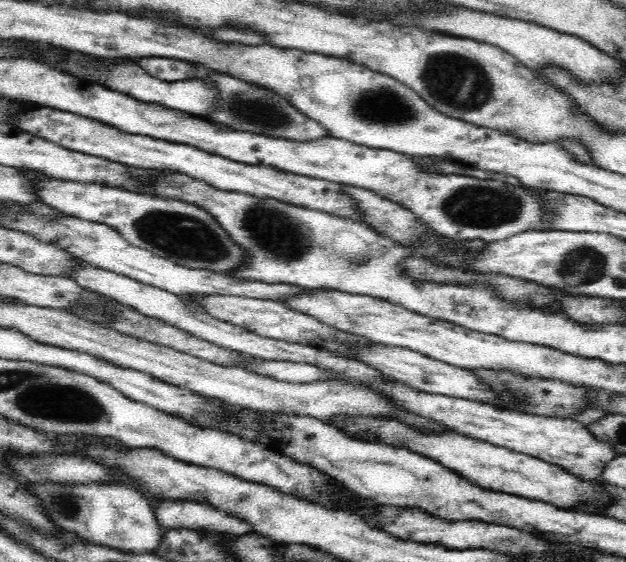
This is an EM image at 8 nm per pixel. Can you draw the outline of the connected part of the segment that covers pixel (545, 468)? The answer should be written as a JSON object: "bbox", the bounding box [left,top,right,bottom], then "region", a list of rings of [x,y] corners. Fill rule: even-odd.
{"bbox":[335,415,606,510],"region":[[[340,415],[335,416],[335,420],[342,426],[347,426],[356,432],[360,430],[373,432],[373,435],[377,436],[382,444],[396,448],[407,448],[412,452],[427,456],[482,488],[514,494],[530,500],[540,500],[566,510],[573,510],[574,504],[583,504],[586,500],[589,503],[592,500],[599,500],[601,504],[606,503],[606,494],[602,491],[601,485],[596,485],[597,482],[584,481],[554,464],[512,451],[509,448],[494,446],[458,433],[448,433],[447,435],[428,433],[424,435],[422,431],[406,426],[396,419]]]}

